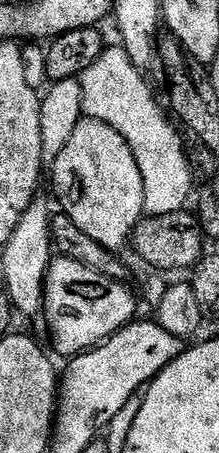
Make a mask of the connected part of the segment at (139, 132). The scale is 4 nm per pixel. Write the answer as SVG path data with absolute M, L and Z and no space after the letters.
M121 45L107 46L102 57L93 63L80 77L82 85L82 110L89 118L104 121L128 141L132 153L136 157L136 165L140 165L140 177L144 177L145 214L163 215L176 213L187 206L190 190L194 187L194 175L190 172L190 159L186 156L186 147L182 144L183 132L173 127L171 116L162 112L160 104L154 100L154 91L146 84L147 76L128 57L126 48Z

